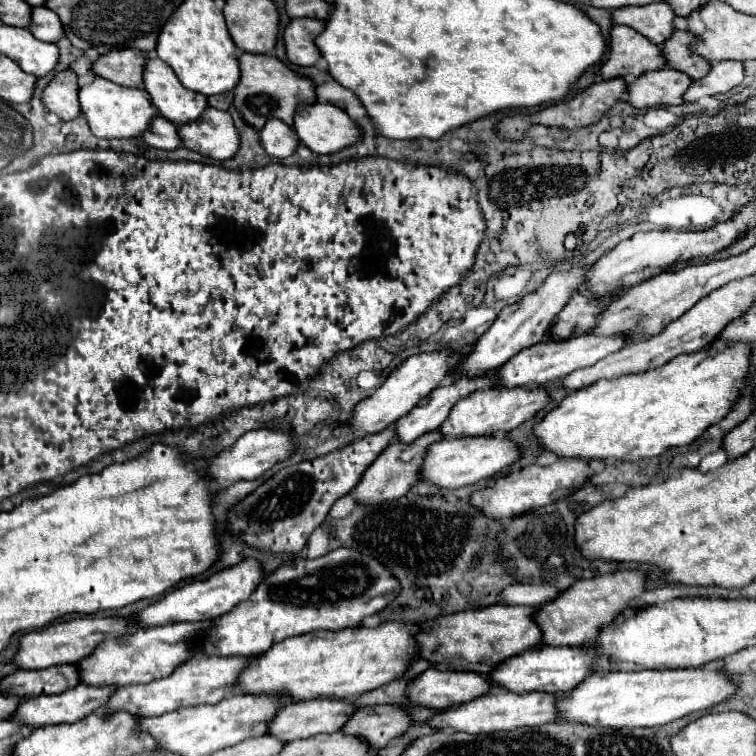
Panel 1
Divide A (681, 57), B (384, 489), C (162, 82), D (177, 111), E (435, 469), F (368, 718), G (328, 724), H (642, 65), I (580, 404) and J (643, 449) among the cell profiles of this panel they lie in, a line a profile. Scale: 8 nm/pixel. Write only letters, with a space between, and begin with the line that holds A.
A
B
C D
E
F
G
H
I J

